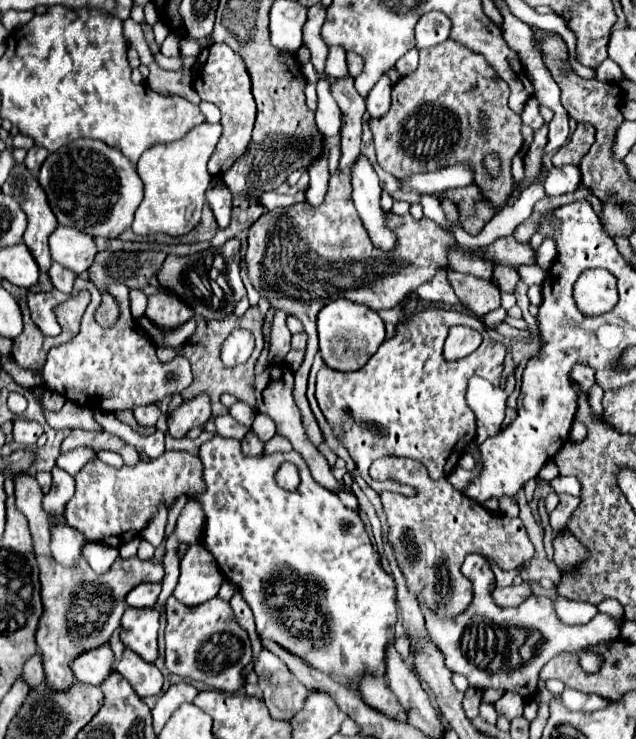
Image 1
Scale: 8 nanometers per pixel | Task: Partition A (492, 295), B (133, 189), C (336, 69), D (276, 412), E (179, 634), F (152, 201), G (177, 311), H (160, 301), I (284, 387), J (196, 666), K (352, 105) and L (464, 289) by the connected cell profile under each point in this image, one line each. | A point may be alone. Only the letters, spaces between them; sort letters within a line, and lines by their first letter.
A L
B
C
D I
E J
F
G H
K

